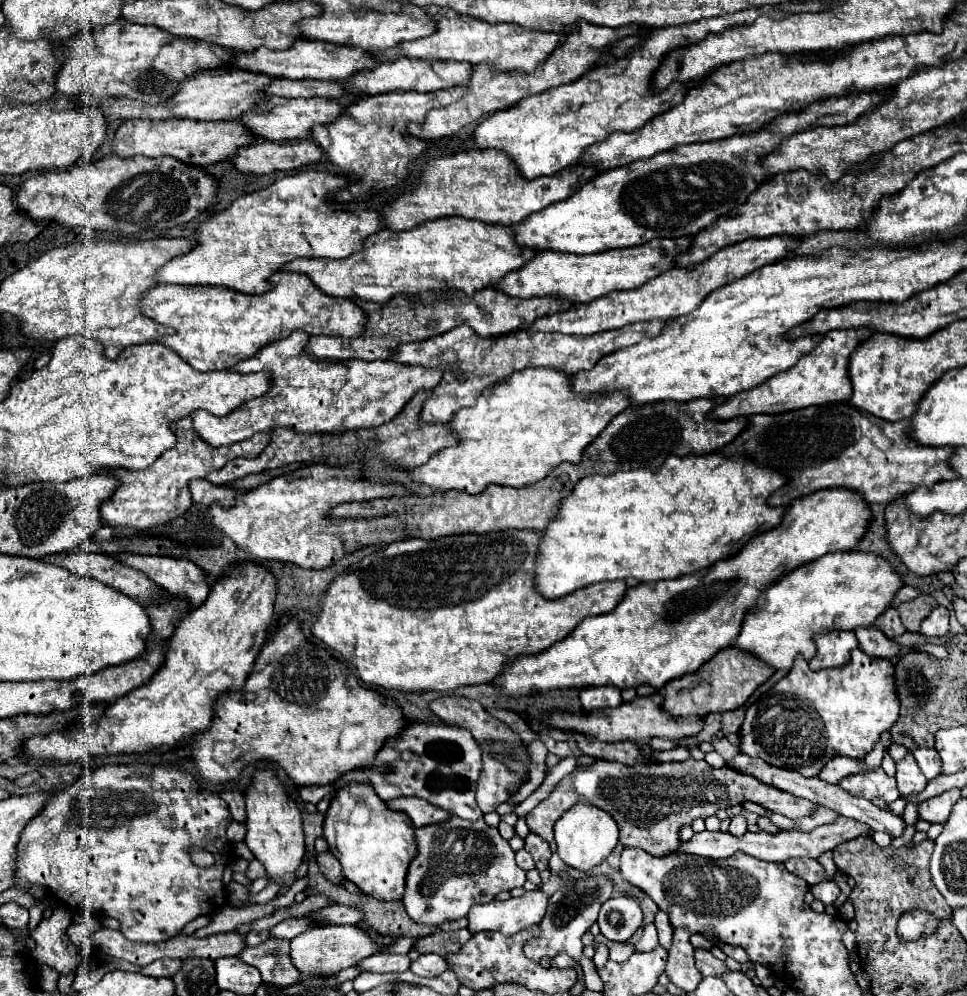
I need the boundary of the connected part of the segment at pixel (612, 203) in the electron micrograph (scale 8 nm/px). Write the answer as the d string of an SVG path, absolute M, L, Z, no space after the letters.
M880 93L848 95L848 99L830 99L828 103L816 103L816 107L810 107L808 111L800 111L800 115L784 115L784 119L778 119L776 123L772 123L772 127L766 127L756 135L734 135L732 139L720 139L712 143L692 143L676 147L674 151L654 155L652 159L630 163L628 167L608 169L584 183L576 191L576 195L552 203L550 207L544 207L542 211L528 215L524 221L510 225L514 231L514 239L520 247L532 247L540 251L552 249L566 253L600 253L618 247L636 247L656 237L690 237L696 231L708 227L720 215L726 215L732 209L740 207L740 203L744 203L744 199L748 199L748 195L768 179L768 173L760 167L760 157L766 155L766 151L774 151L782 137L816 125L852 123L858 115L870 111L870 107L878 101Z

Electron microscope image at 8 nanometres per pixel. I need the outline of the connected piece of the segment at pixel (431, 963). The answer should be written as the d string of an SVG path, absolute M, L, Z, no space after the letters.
M432 953L420 955L420 957L418 957L416 961L412 961L412 965L410 965L410 971L416 973L416 975L420 975L420 977L438 977L438 975L442 975L446 969L448 969L446 961L444 961L440 955L432 955Z

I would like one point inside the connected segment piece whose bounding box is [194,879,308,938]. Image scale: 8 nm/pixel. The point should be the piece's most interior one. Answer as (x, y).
(229, 918)

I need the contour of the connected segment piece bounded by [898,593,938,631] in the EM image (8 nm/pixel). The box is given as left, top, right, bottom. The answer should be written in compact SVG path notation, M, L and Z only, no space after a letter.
M918 595L916 599L912 601L906 601L898 607L898 613L900 613L900 619L906 627L906 631L918 631L920 629L920 623L924 617L928 617L928 613L936 607L936 599L932 595Z

